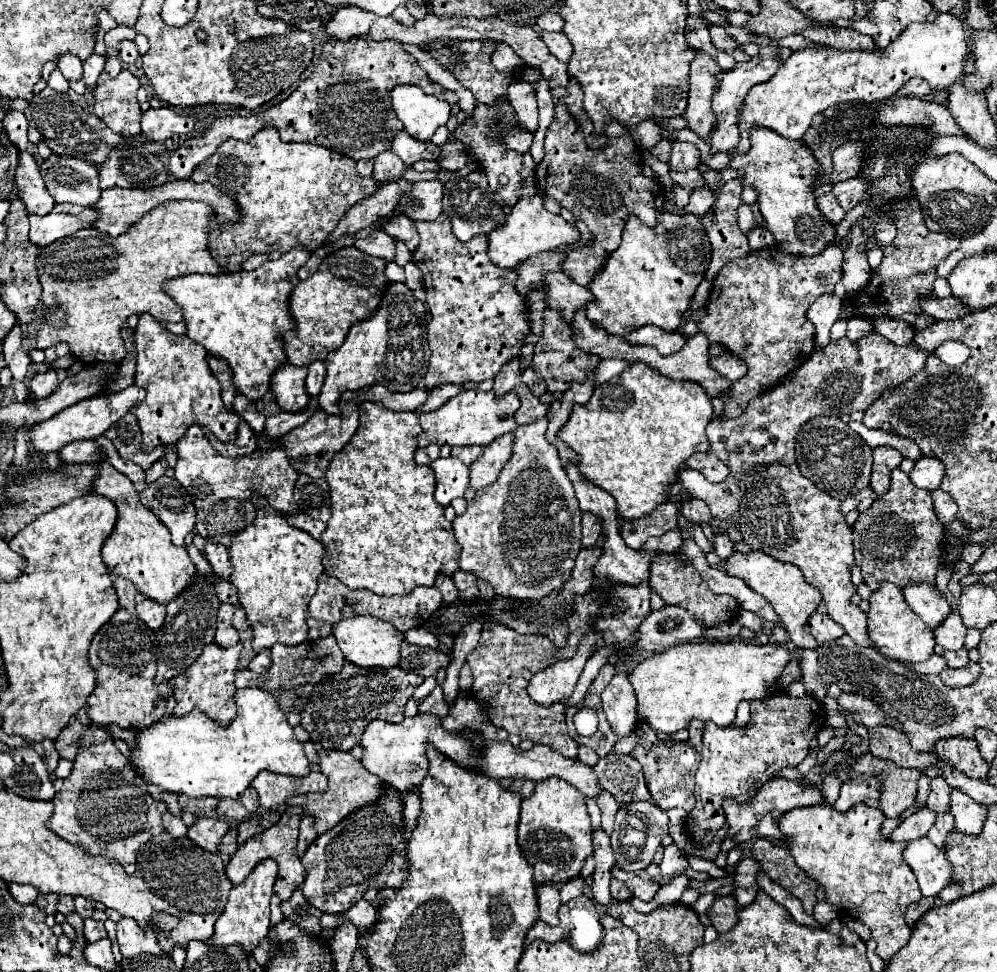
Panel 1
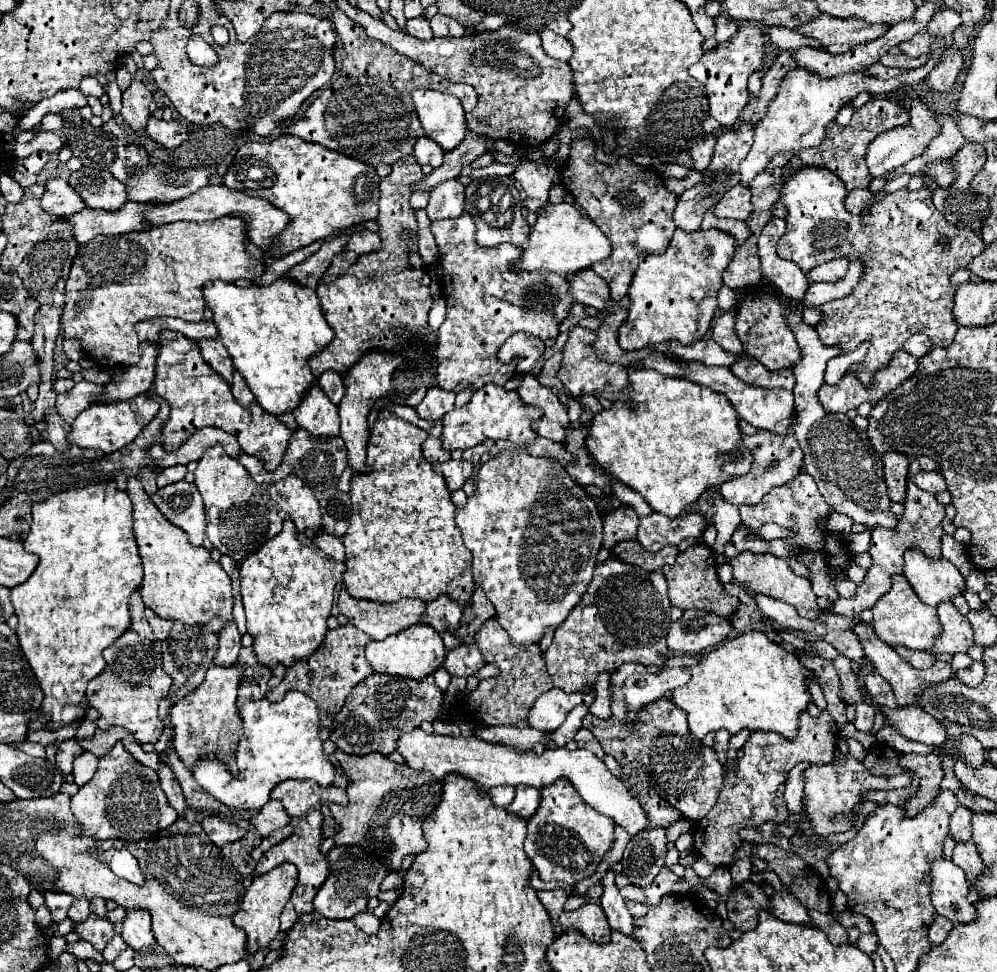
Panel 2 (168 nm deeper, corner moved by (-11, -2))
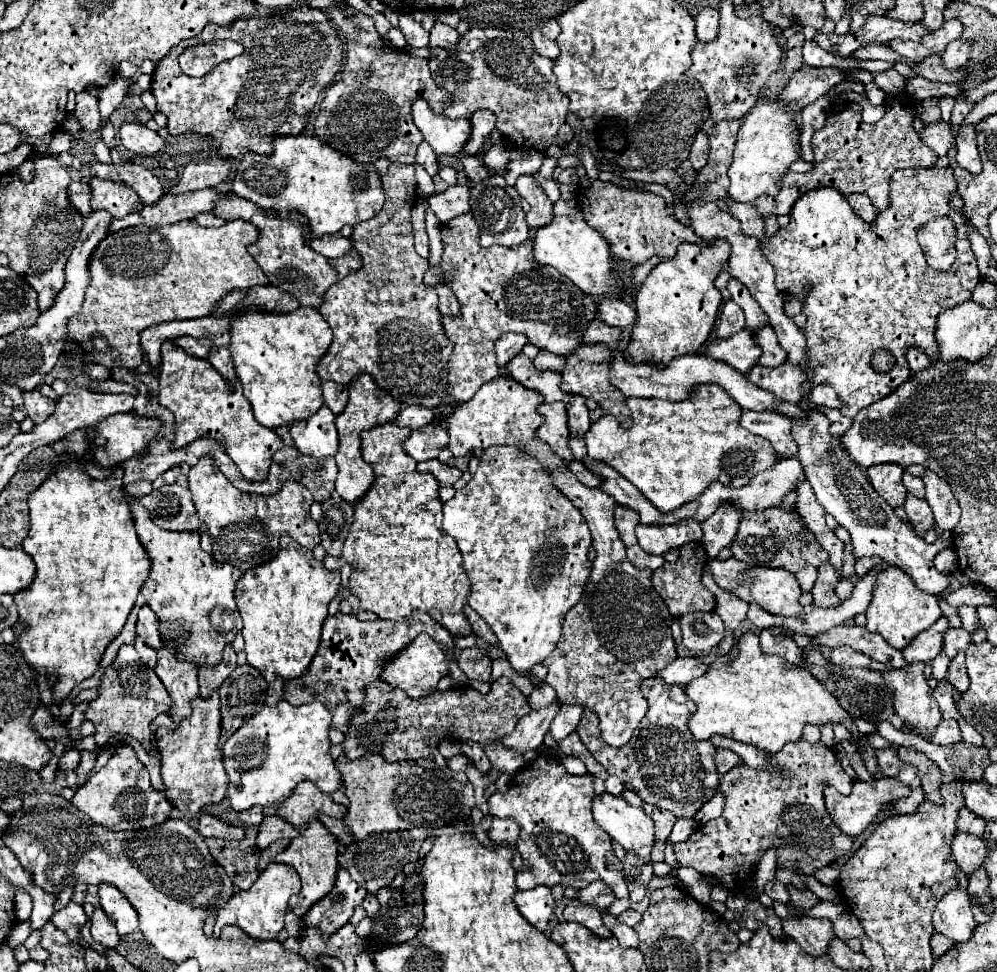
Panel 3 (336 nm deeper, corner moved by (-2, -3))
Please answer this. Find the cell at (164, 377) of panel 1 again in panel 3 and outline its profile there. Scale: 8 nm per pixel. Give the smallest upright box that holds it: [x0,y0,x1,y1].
[159,341,283,481]

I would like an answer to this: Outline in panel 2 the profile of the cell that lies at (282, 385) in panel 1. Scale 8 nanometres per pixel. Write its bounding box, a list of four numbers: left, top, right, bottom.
[292,382,340,438]

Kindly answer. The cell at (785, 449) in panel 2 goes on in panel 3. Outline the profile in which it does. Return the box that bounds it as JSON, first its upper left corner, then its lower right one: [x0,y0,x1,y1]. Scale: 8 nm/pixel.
[703,505,741,559]

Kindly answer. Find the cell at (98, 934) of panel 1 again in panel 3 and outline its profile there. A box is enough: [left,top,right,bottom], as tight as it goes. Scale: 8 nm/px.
[49,903,87,939]

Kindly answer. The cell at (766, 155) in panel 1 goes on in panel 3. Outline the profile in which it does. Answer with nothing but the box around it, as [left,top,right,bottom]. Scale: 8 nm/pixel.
[747,167,981,419]

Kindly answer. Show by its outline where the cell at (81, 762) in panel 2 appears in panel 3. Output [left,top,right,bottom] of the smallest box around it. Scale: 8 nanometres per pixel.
[75,751,95,783]

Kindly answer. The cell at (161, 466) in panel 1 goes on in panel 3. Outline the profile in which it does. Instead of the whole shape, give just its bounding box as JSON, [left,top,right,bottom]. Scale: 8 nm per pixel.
[153,467,181,489]

